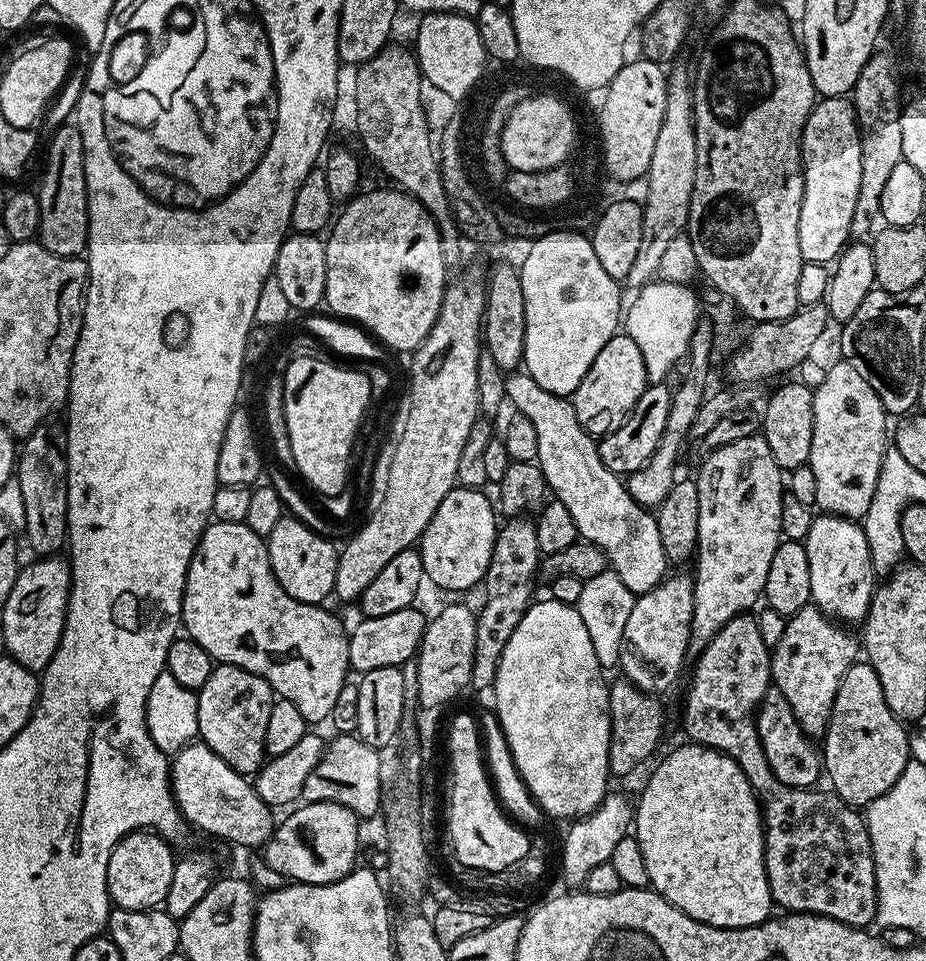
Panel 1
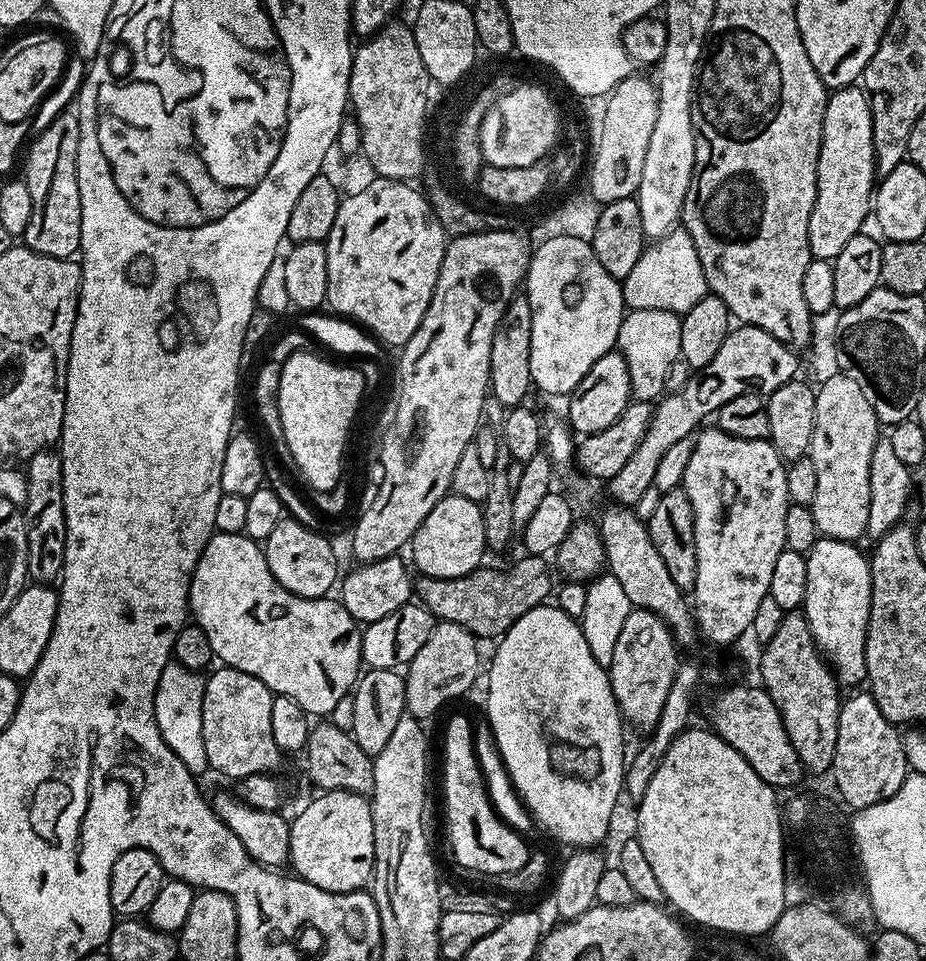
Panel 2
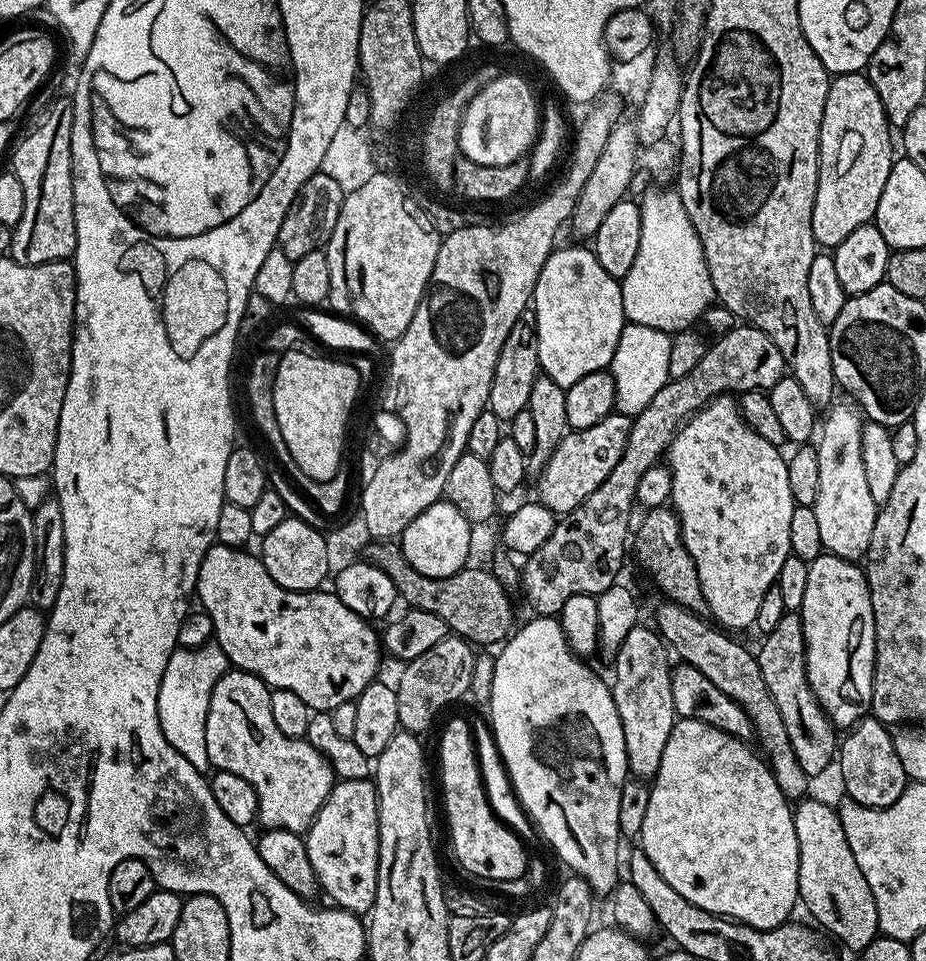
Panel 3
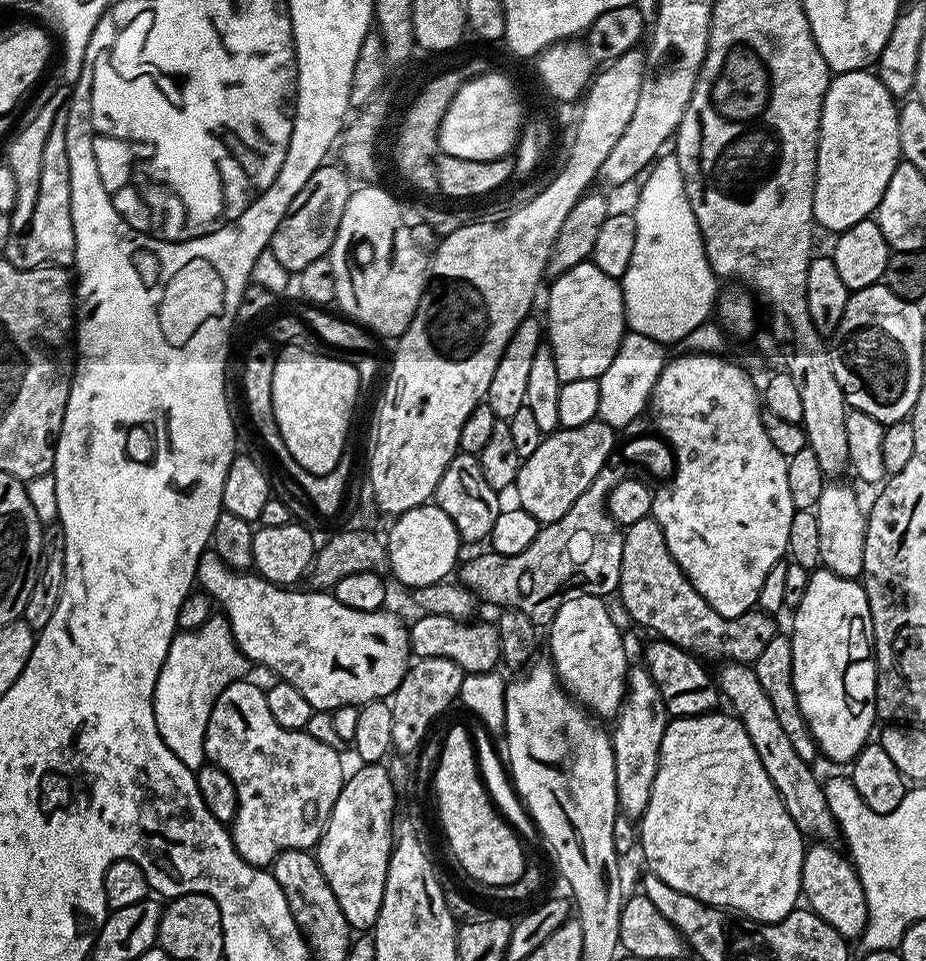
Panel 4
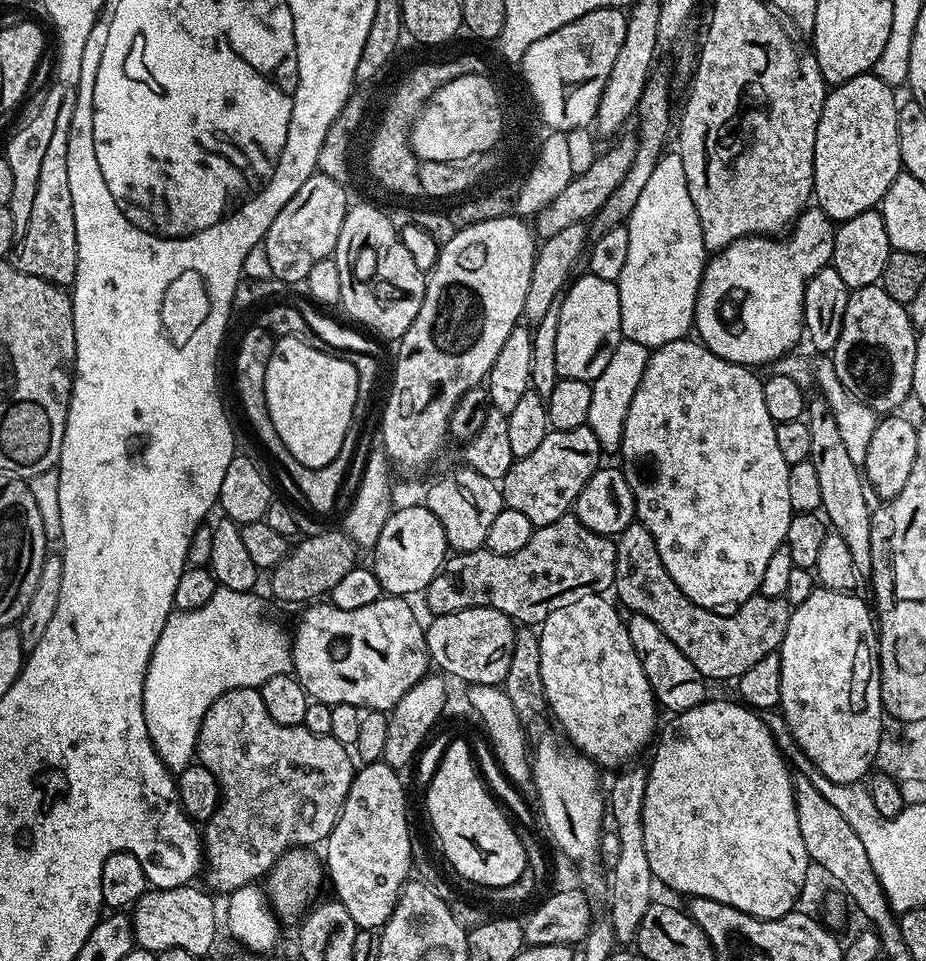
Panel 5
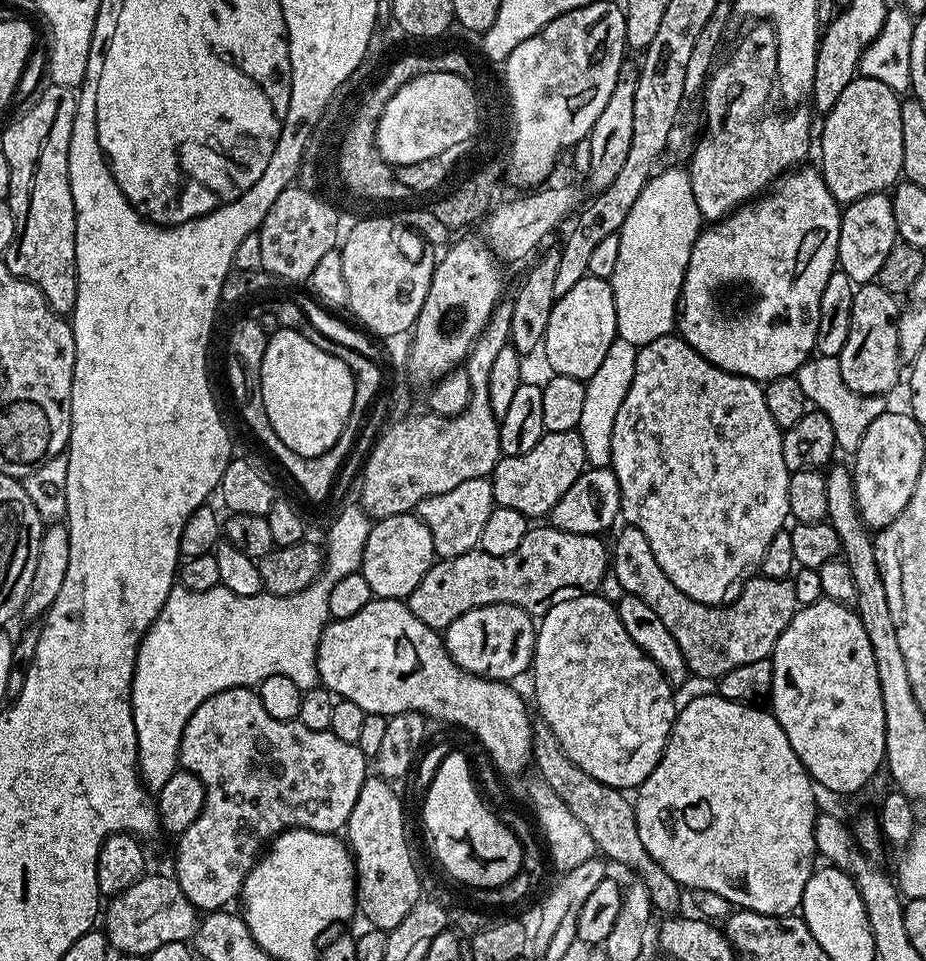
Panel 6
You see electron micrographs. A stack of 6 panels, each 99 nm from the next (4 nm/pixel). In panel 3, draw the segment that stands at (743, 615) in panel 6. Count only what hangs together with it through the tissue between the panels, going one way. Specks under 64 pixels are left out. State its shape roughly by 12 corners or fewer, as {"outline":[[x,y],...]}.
{"outline":[[671,506],[634,528],[636,560],[664,600],[708,612]]}

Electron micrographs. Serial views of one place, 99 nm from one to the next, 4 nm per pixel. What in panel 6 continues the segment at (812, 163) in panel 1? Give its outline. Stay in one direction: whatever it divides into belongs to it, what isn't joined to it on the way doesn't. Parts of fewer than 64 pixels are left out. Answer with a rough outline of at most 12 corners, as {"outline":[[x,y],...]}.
{"outline":[[857,75],[823,117],[841,206],[901,179],[901,97]]}

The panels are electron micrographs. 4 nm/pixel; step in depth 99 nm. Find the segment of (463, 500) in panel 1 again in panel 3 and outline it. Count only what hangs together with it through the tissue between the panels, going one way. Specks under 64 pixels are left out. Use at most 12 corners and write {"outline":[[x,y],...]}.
{"outline":[[446,498],[398,538],[418,574],[469,563],[474,525]]}

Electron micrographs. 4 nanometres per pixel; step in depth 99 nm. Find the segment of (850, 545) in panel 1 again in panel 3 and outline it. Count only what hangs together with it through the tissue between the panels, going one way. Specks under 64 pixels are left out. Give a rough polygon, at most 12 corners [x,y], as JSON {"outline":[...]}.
{"outline":[[811,561],[806,678],[837,729],[869,715],[876,665],[865,569]]}

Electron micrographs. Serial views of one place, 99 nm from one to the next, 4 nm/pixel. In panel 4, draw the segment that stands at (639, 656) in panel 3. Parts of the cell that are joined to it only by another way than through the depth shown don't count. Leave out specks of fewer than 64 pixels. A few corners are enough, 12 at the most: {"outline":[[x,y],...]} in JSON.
{"outline":[[629,667],[611,729],[619,811],[644,815],[670,715],[647,667]]}

